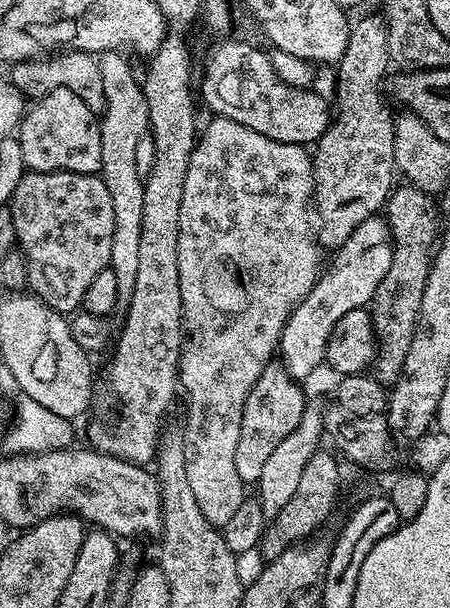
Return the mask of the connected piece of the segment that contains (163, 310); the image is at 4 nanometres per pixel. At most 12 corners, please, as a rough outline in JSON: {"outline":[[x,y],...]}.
{"outline":[[192,52],[143,77],[152,173],[97,452],[148,466],[178,400],[178,214],[196,148]]}

